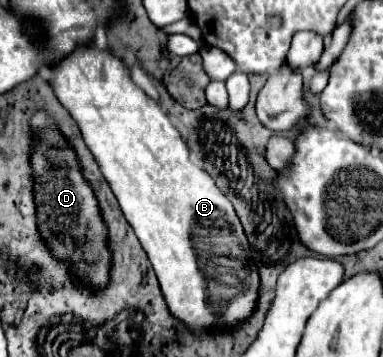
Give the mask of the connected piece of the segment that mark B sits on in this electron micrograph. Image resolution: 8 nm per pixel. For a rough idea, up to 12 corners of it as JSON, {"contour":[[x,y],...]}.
{"contour":[[109,48],[51,88],[169,310],[235,328],[259,274],[231,202]]}

